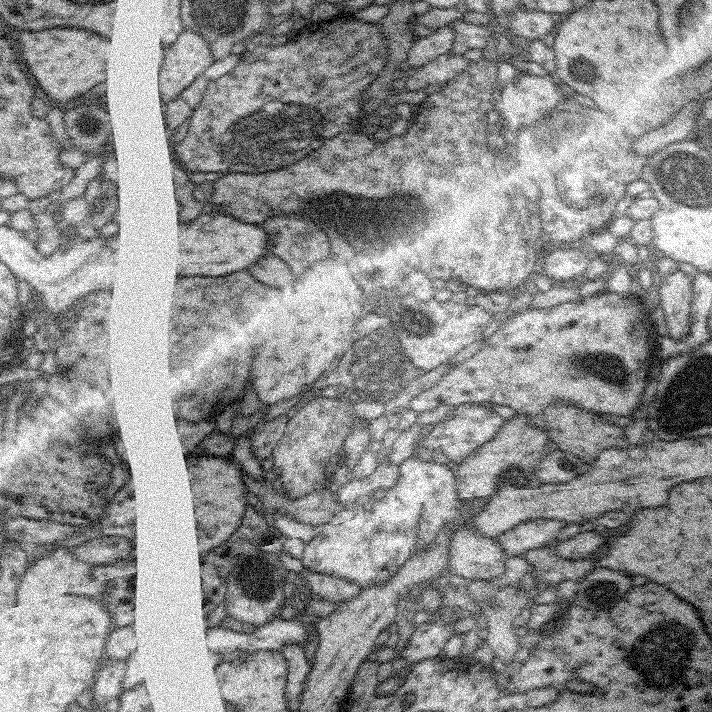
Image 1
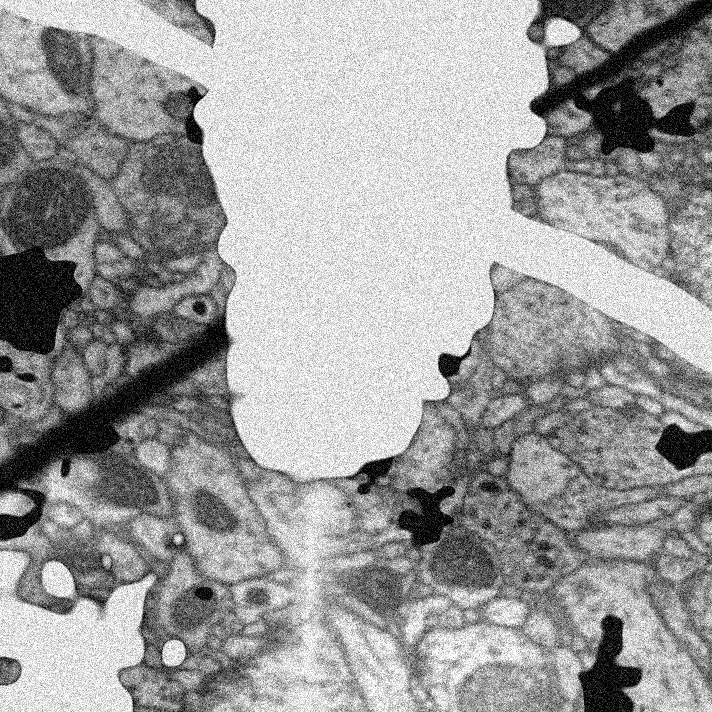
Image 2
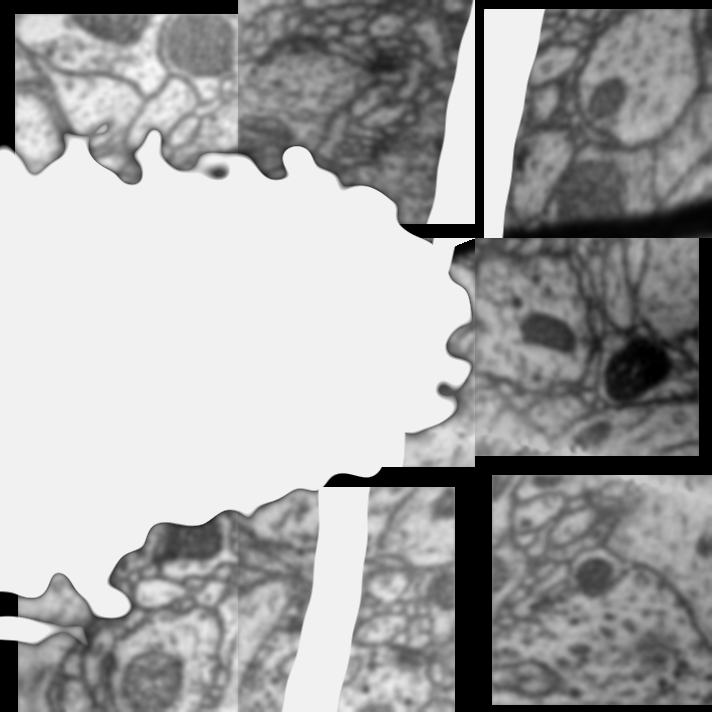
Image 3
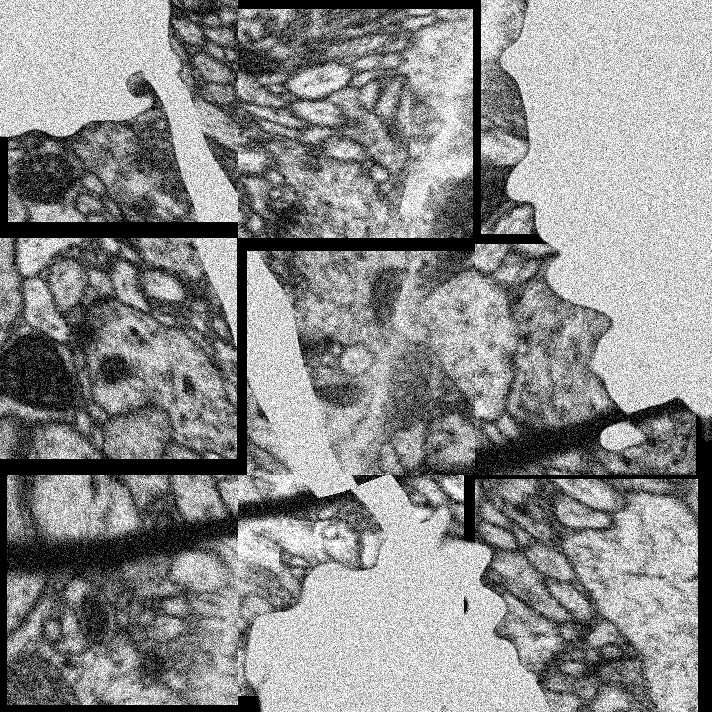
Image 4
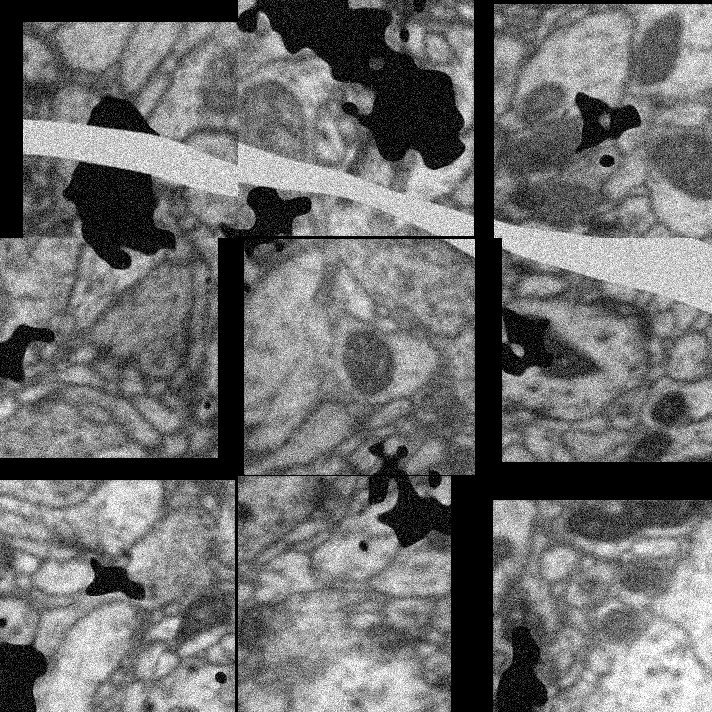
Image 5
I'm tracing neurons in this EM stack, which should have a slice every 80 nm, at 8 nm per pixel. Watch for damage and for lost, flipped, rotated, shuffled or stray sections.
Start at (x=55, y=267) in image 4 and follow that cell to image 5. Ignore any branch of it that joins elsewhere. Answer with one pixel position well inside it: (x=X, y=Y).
(x=688, y=356)

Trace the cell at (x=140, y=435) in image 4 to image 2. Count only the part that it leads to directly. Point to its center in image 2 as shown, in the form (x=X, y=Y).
(x=126, y=428)

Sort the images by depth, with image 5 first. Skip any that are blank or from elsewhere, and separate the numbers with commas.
5, 2, 3, 1, 4

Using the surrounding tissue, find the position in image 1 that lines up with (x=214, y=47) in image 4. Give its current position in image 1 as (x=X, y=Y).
(x=533, y=5)

